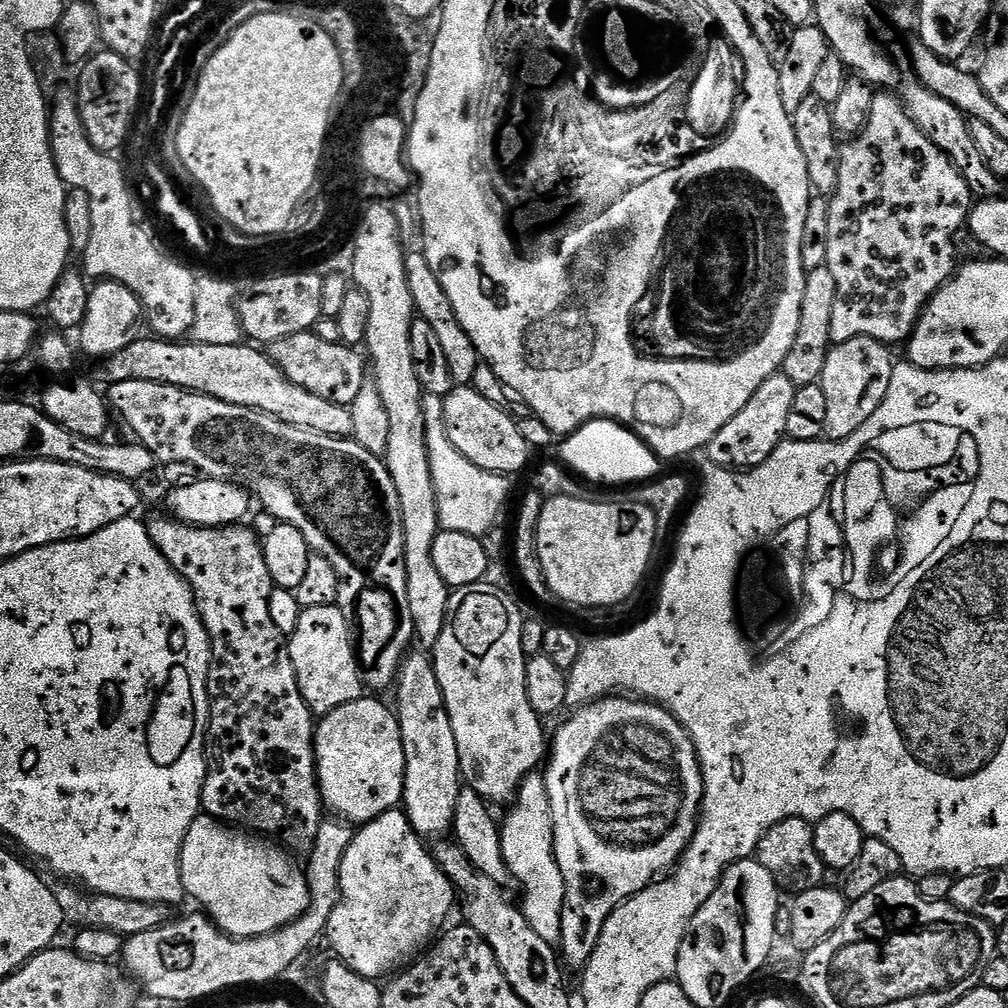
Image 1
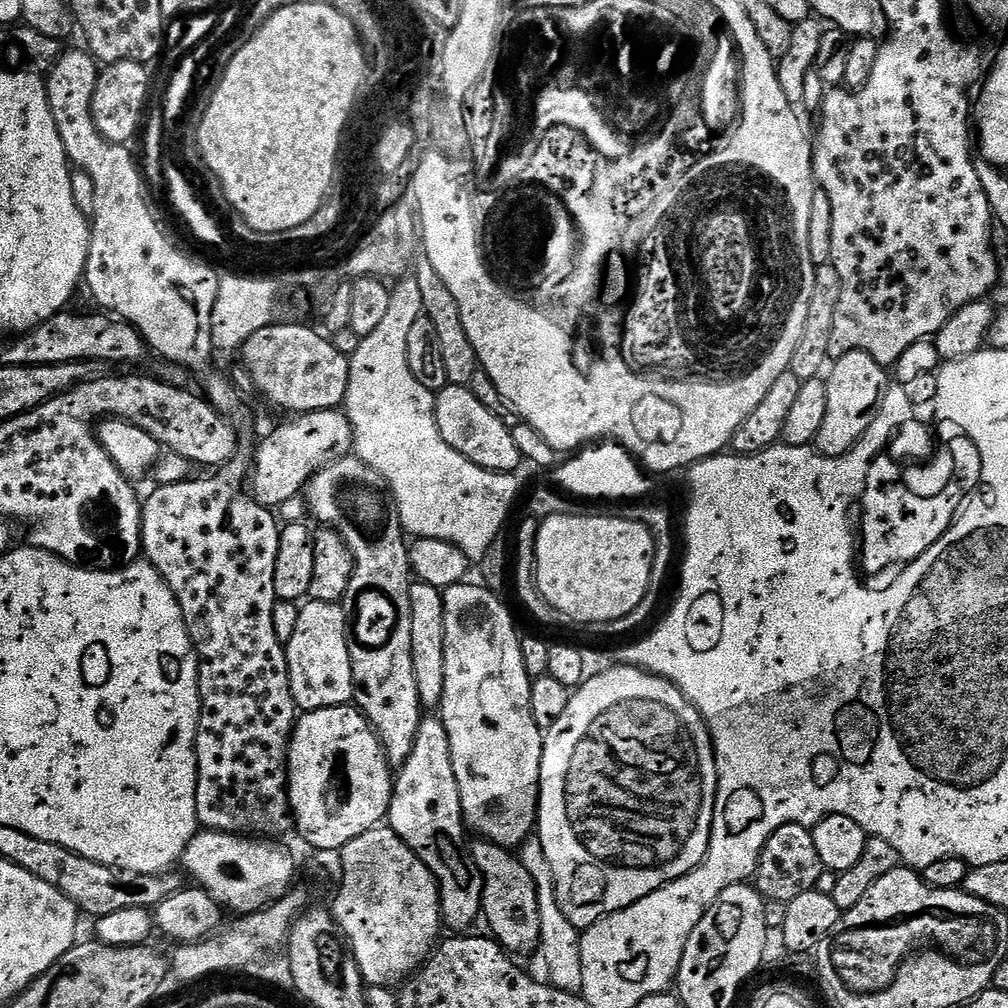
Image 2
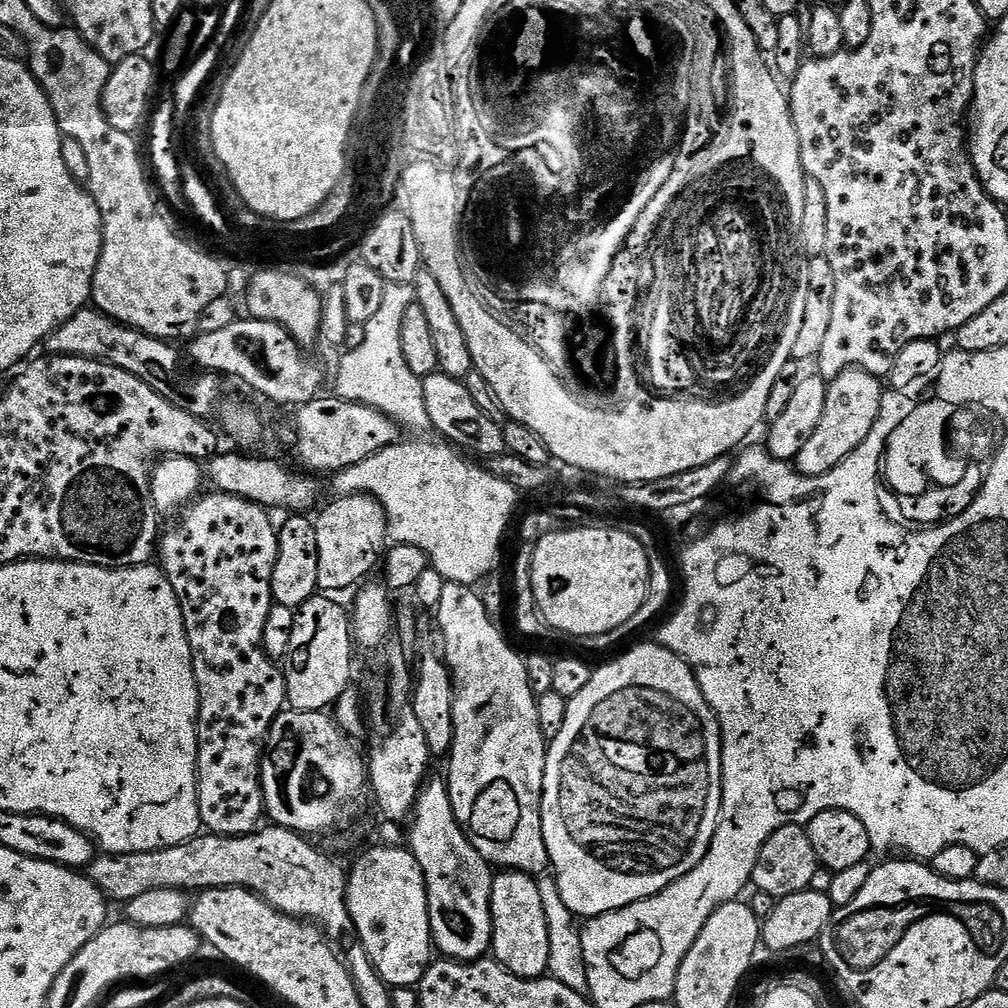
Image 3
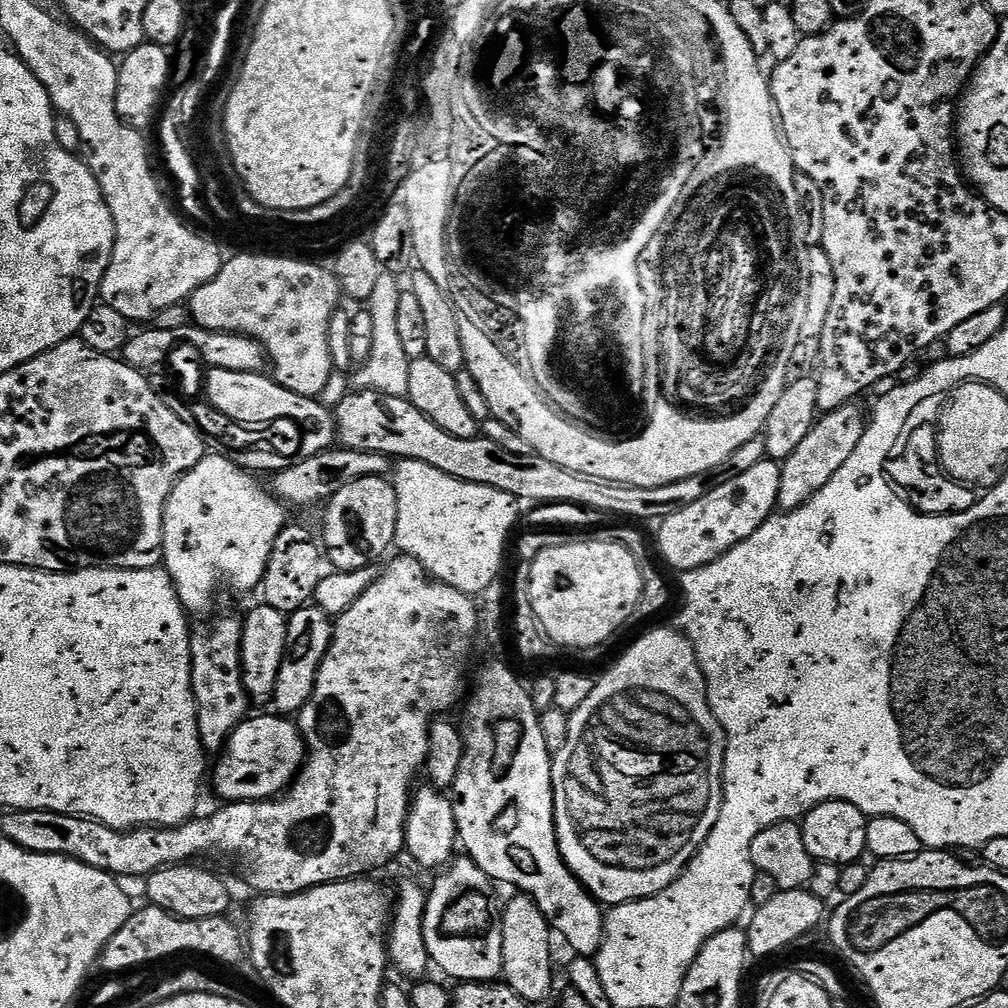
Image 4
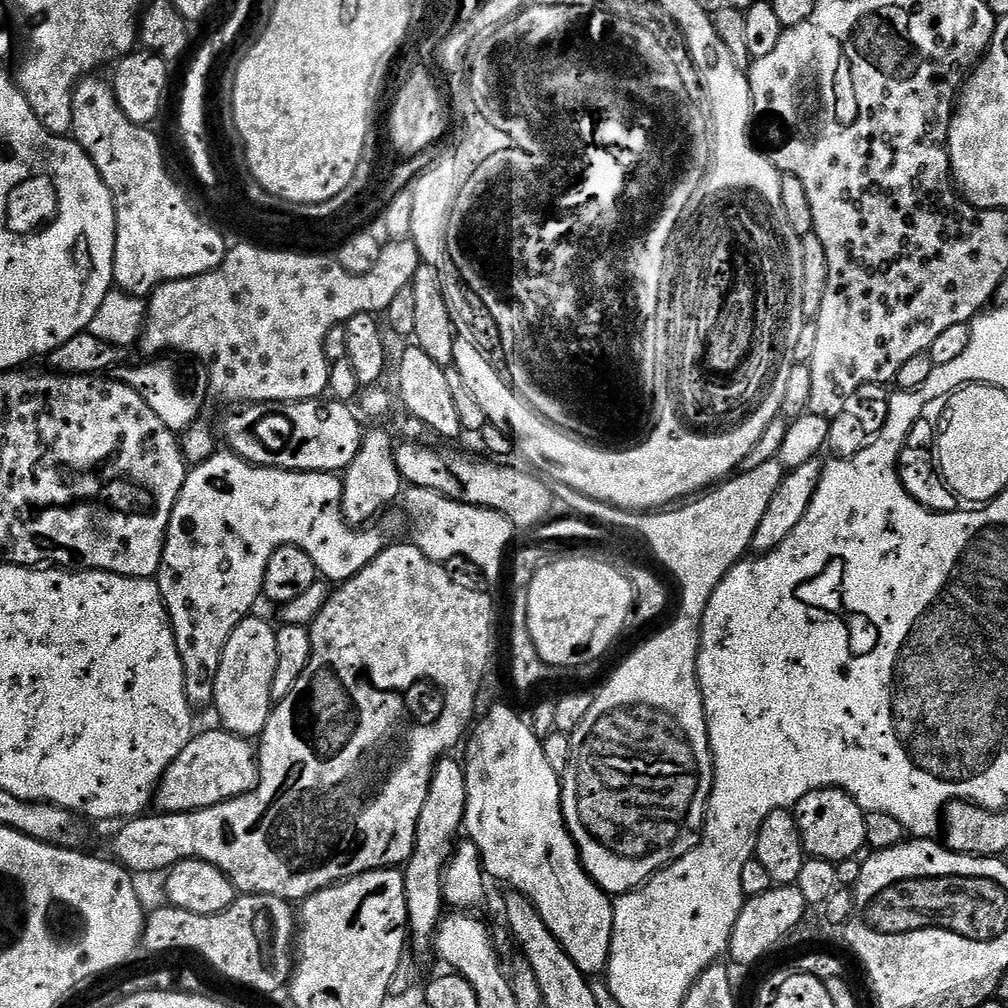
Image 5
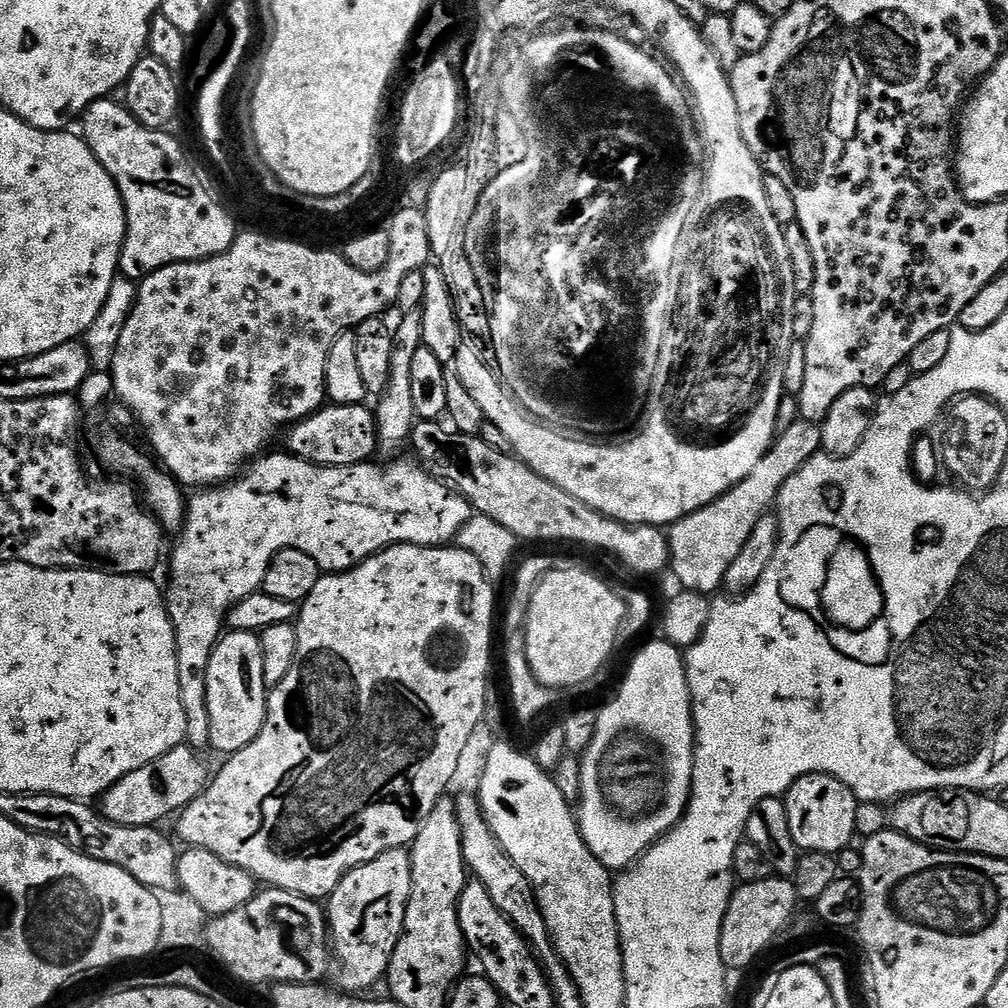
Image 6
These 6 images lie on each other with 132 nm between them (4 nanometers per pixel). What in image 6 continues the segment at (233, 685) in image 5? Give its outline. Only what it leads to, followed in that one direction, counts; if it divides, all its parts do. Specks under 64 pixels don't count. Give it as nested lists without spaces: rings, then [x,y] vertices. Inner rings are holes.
[[[225,631],[220,641],[214,646],[214,654],[210,654],[210,666],[206,666],[206,694],[210,706],[210,748],[211,751],[224,752],[230,757],[238,750],[250,746],[254,738],[262,730],[268,713],[269,689],[264,681],[262,666],[262,642],[255,632]]]

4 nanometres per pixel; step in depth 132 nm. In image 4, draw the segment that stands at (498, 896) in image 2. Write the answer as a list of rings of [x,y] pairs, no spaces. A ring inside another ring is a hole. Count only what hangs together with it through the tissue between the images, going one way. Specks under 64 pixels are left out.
[[[523,894],[513,895],[513,900],[501,911],[498,923],[502,930],[502,973],[503,983],[514,990],[530,1006],[540,1004],[552,992],[552,925],[538,910],[530,897]]]

